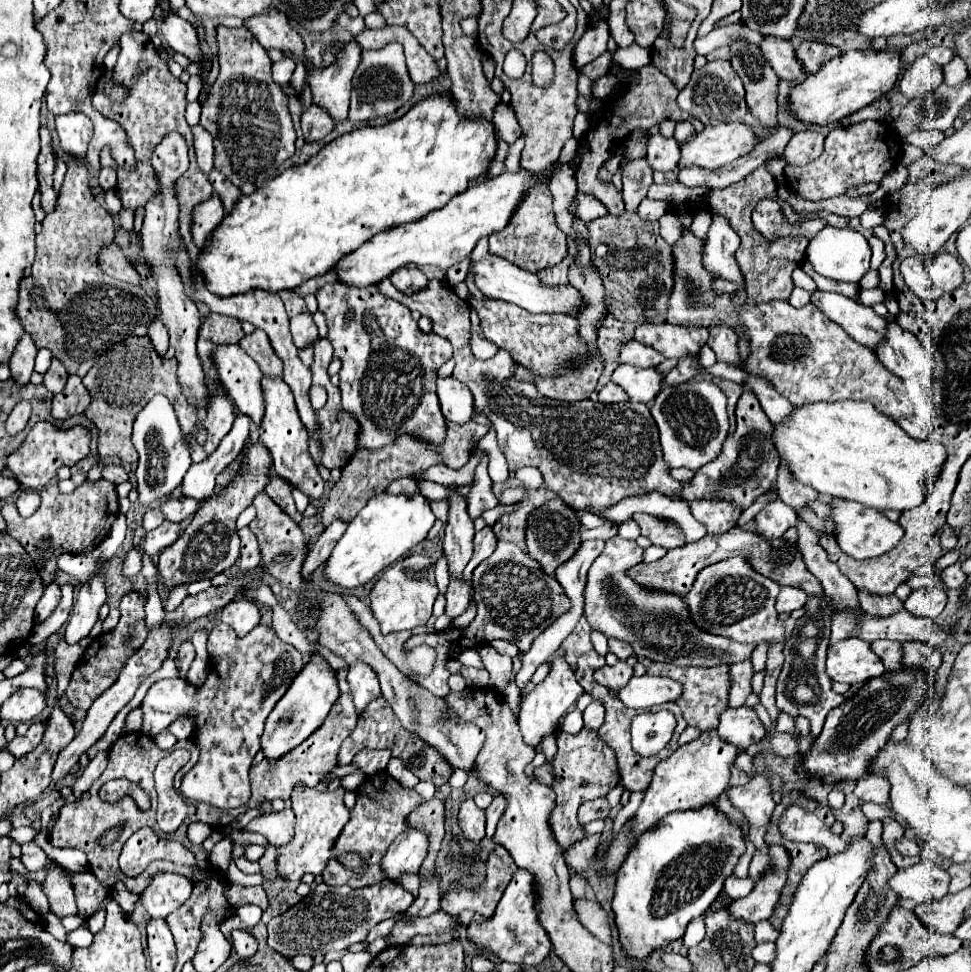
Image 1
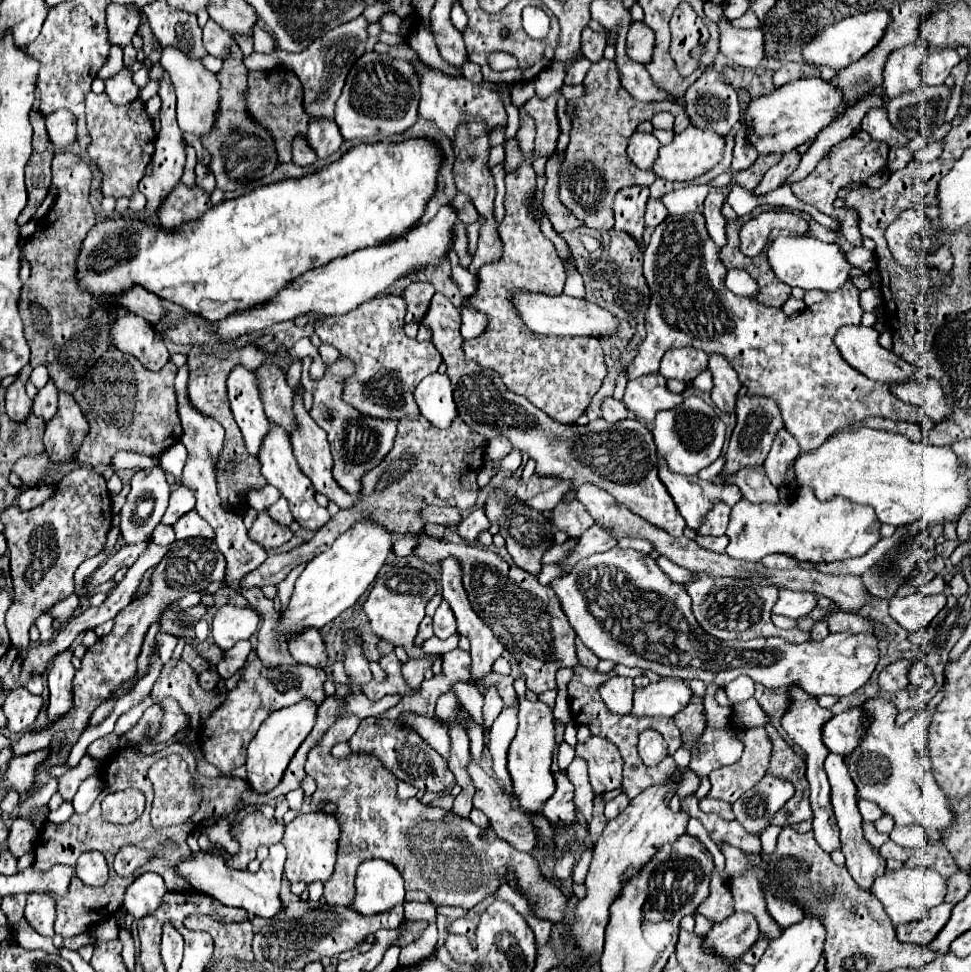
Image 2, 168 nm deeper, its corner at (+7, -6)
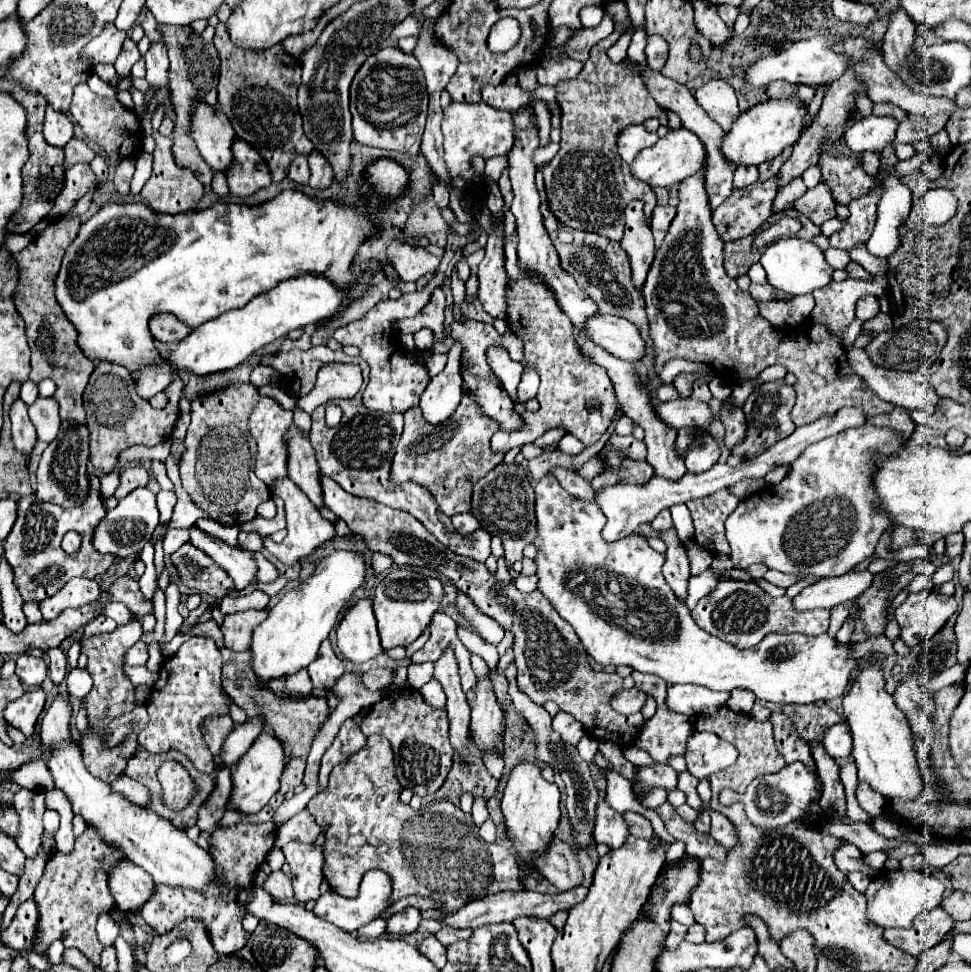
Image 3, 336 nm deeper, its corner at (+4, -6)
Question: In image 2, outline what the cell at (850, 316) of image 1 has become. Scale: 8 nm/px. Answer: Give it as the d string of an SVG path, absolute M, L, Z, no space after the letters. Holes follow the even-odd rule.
M851 325L851 327L843 327L839 329L839 333L835 335L835 345L841 351L841 357L857 371L861 371L861 375L865 375L867 379L875 379L877 383L883 385L901 385L907 383L913 375L917 377L919 371L917 367L913 367L911 363L903 361L901 357L897 357L893 351L887 351L879 345L879 333L873 327L863 327L863 325Z

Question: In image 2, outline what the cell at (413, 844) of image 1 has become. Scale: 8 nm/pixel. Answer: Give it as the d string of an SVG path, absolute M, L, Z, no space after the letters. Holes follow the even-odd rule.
M371 859L359 865L355 879L353 911L359 915L377 915L403 903L405 889L401 873L387 861Z

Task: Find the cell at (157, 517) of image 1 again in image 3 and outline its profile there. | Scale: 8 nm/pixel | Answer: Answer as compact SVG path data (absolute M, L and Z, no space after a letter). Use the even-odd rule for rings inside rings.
M170 529L170 531L166 531L164 541L162 541L166 557L172 555L172 553L174 553L182 543L186 543L186 541L188 541L188 531L186 531L186 529Z

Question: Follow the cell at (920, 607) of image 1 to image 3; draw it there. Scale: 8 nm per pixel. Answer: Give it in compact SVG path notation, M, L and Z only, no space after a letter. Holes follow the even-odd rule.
M936 589L910 593L906 601L896 609L900 637L908 647L914 647L920 641L930 639L934 633L938 633L954 611L954 597L942 595Z

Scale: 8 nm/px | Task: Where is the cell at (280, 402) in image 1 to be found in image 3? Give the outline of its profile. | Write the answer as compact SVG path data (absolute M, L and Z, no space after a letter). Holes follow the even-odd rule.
M282 477L282 479L276 479L276 483L272 483L272 489L278 497L284 499L286 503L286 521L288 521L288 535L282 543L275 543L270 537L262 537L264 547L276 555L282 563L286 565L292 565L294 561L302 559L302 557L308 557L310 553L314 553L318 547L322 547L324 541L332 539L336 533L334 533L334 523L330 523L328 519L324 519L318 511L318 507L312 507L312 501L308 499L308 495L296 485L292 483L292 479L288 477Z

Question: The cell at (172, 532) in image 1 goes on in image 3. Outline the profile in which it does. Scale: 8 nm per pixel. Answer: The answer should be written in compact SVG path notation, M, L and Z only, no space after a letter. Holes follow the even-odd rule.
M70 579L56 595L40 601L44 621L56 619L64 609L82 607L100 597L100 583L96 579Z

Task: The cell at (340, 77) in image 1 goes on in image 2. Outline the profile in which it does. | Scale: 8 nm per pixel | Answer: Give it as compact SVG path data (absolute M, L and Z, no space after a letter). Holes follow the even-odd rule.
M319 119L317 123L309 121L307 143L317 153L317 159L327 159L329 155L333 155L339 149L339 145L343 143L343 137L341 137L335 121Z

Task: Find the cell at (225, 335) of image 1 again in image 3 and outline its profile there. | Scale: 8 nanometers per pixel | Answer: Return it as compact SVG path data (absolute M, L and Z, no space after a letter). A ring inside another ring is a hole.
M236 381L214 393L192 399L192 423L186 433L186 453L180 463L180 479L190 499L214 521L242 525L256 517L256 507L268 501L268 485L256 477L256 441L248 435L248 411L256 403L256 385Z

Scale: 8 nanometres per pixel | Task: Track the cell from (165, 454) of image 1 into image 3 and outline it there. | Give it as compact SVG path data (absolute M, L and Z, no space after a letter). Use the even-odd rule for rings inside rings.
M138 487L130 495L126 495L116 509L106 513L104 523L100 523L100 529L96 529L96 549L100 553L114 553L116 557L130 557L138 555L142 547L150 541L154 527L158 525L158 507L156 507L156 495L148 487Z

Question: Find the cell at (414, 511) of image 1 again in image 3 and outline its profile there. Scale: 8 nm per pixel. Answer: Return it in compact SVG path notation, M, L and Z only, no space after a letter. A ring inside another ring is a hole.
M332 551L320 559L314 573L304 579L296 589L288 591L278 605L268 611L268 617L252 633L250 649L254 653L254 671L266 683L272 677L284 677L308 667L320 649L320 643L336 627L336 617L350 603L356 589L366 581L366 561L360 551Z

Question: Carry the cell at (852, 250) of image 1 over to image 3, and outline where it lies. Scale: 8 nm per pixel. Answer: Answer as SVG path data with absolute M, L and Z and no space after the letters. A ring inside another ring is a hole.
M784 237L768 245L760 263L766 269L766 277L770 285L786 291L790 297L806 295L812 293L814 289L826 287L832 281L832 273L834 273L834 267L826 261L824 251L816 243L798 237Z

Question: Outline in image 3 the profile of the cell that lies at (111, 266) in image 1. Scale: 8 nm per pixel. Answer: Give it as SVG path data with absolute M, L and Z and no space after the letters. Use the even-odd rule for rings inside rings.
M158 313L150 317L150 331L154 339L170 343L170 341L182 341L190 333L190 327L178 321L178 317L172 313Z

